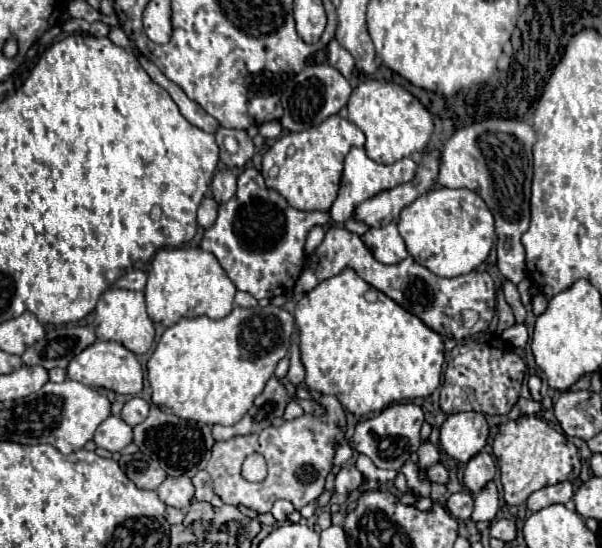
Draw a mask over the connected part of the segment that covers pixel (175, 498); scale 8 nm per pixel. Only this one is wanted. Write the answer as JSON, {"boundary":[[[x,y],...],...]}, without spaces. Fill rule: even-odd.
{"boundary":[[[181,475],[181,477],[167,477],[157,493],[161,497],[161,501],[169,507],[177,507],[177,509],[185,509],[191,505],[191,499],[193,499],[193,483],[189,477]]]}

